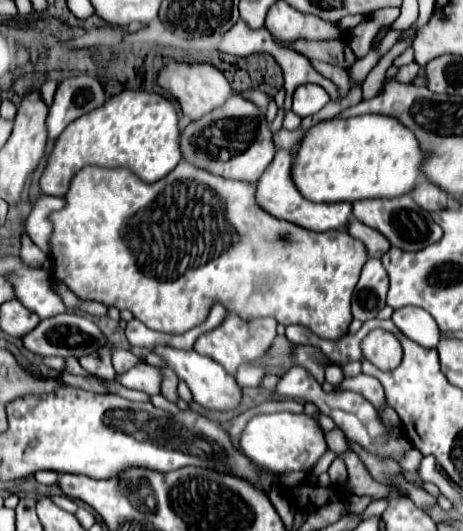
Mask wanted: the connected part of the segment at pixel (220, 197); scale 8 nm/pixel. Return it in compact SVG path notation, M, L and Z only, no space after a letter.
M179 162L173 172L169 172L165 178L161 178L159 182L153 182L153 184L139 180L127 168L85 166L73 176L71 186L65 194L65 206L57 212L51 212L49 220L53 224L49 244L51 244L51 258L55 264L55 270L53 270L55 280L61 280L81 300L95 300L105 306L115 306L117 310L129 310L147 328L157 330L157 332L167 332L167 334L183 334L183 332L199 326L199 322L207 320L211 306L215 302L219 302L227 308L227 312L233 312L243 320L271 316L285 326L301 324L301 326L309 328L313 334L317 334L319 338L339 340L347 332L347 328L353 320L349 302L351 302L353 288L359 280L359 272L361 272L363 264L367 262L363 242L359 242L357 238L351 238L345 230L311 232L311 230L305 230L291 222L271 218L271 216L267 216L265 210L259 210L259 206L255 206L255 184L253 182L231 182L227 178L207 174L207 170L199 170L187 162Z

